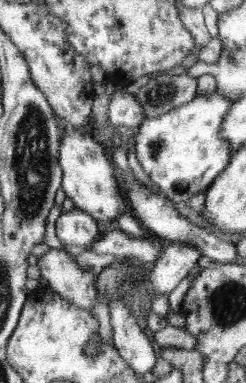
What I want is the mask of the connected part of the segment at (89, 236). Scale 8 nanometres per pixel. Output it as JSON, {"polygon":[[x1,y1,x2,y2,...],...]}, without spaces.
{"polygon":[[76,207,60,214,55,222,55,229,63,246,89,245,98,240,96,236,100,233,96,219]]}

